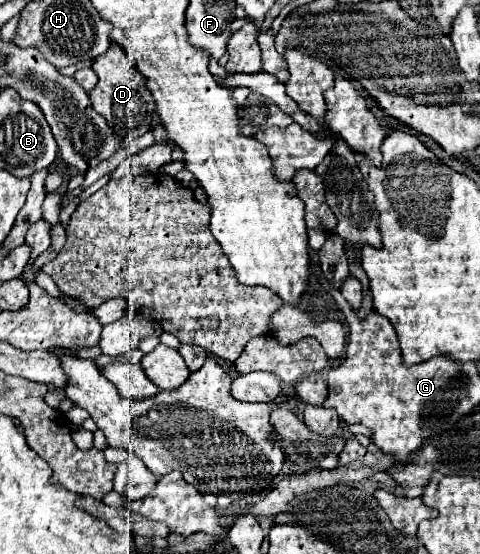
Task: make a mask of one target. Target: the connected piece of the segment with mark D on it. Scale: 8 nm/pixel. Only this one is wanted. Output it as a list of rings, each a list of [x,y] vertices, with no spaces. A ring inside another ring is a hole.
[[[112,43],[112,47],[94,61],[92,69],[100,79],[94,91],[90,91],[92,105],[106,119],[114,135],[124,139],[130,135],[144,135],[146,131],[150,131],[154,125],[156,103],[150,91],[144,87],[146,79],[142,79],[140,71],[134,67],[134,61],[130,59],[130,55],[126,55],[122,47],[118,47],[118,43]]]

